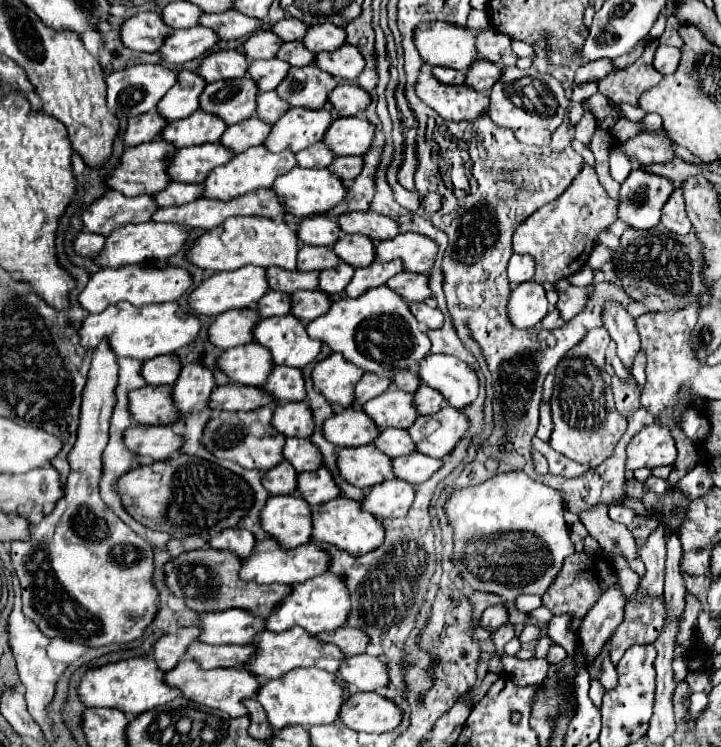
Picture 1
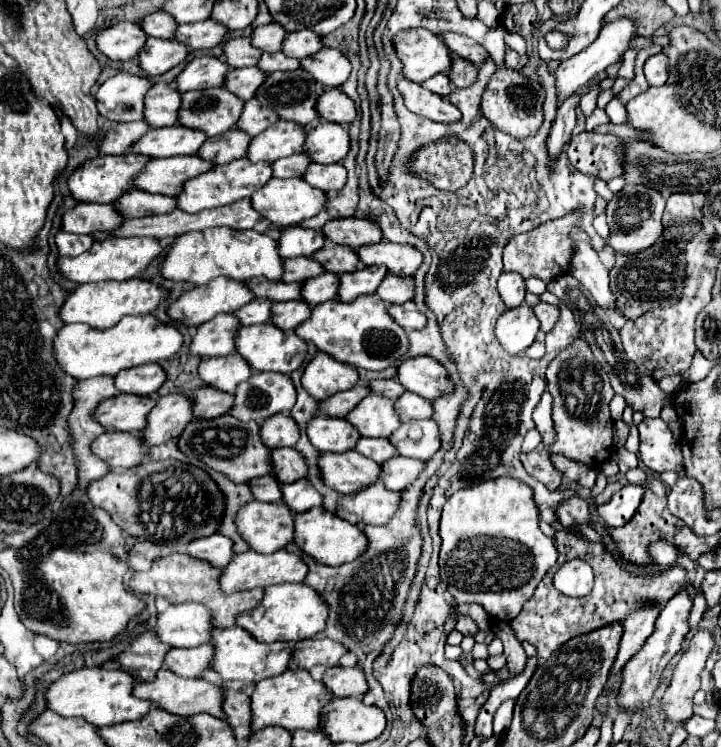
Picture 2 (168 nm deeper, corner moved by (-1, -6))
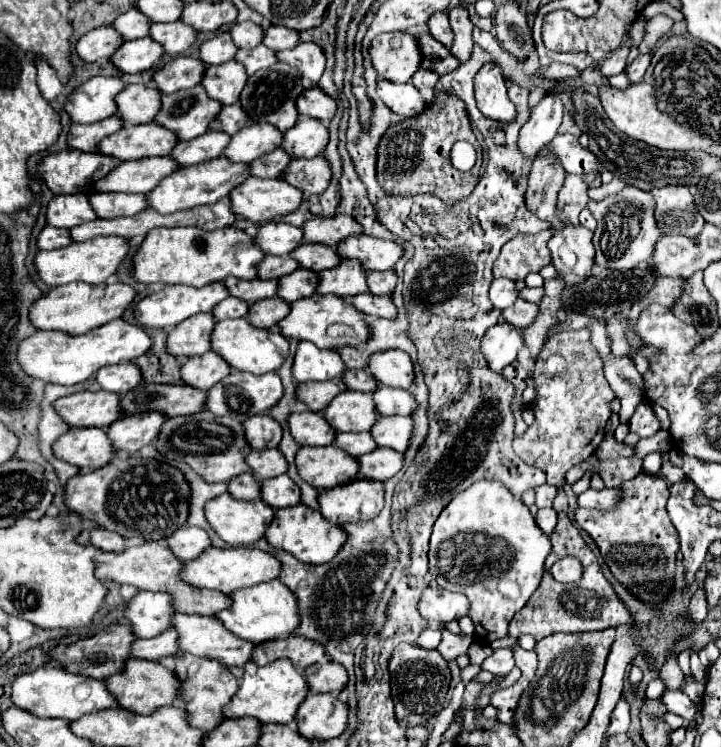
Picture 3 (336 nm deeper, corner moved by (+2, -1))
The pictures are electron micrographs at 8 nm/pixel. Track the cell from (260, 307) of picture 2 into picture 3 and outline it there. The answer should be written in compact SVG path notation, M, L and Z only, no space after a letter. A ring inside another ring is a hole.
M227 297L221 303L215 305L213 309L213 319L215 321L223 321L229 317L245 317L245 313L249 311L249 305L237 297Z

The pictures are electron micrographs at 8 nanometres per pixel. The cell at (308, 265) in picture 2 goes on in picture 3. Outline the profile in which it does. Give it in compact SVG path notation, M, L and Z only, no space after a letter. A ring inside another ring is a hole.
M265 255L263 261L257 263L257 277L259 279L279 279L283 275L289 275L297 269L297 261L293 261L289 255L273 257Z

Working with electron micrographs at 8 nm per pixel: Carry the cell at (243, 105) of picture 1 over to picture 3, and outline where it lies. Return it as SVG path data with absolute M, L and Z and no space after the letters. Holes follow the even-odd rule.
M201 85L177 91L161 97L161 109L155 115L153 123L173 131L179 141L189 141L207 131L209 123L217 117L217 101L205 97L205 89Z

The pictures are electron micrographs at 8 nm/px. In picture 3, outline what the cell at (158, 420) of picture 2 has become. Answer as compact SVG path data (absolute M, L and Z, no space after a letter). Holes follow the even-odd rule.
M157 413L121 417L115 423L111 423L105 433L115 451L135 453L157 437L165 419L167 417L161 417Z

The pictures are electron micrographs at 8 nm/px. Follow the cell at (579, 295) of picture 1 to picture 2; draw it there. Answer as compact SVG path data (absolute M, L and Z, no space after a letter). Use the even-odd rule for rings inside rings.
M540 302L540 304L534 306L534 314L536 314L538 320L540 320L540 330L542 330L542 332L550 332L550 330L556 326L558 318L560 318L560 308Z

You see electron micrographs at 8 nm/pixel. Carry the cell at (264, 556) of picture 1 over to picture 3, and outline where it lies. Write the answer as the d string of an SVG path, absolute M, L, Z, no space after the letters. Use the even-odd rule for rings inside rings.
M207 547L199 557L193 561L185 561L179 577L183 583L201 587L201 589L215 589L221 593L231 593L243 587L251 587L263 581L271 581L277 577L281 565L275 561L271 553L265 553L255 547Z

